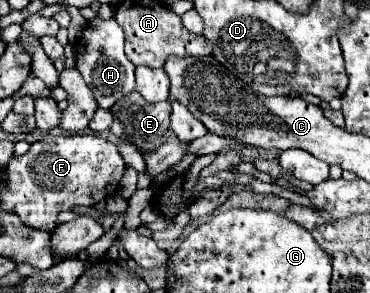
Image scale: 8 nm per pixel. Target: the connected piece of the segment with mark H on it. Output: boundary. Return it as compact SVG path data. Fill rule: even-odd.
M114 18L90 20L78 42L78 54L80 56L76 56L76 68L82 74L86 86L92 90L100 108L108 110L114 102L134 90L134 64L124 54L124 30Z

